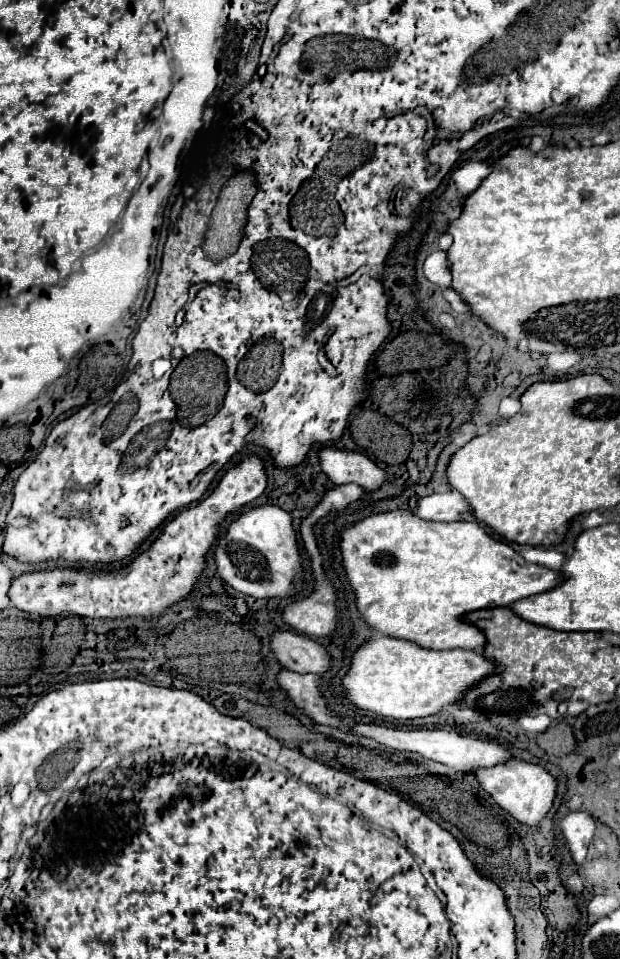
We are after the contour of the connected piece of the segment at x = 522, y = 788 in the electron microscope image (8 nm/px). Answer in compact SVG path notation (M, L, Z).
M509 761L507 765L497 765L491 769L475 771L475 777L481 781L483 789L501 805L509 815L521 821L527 827L539 829L545 815L551 811L555 795L557 795L557 779L545 771L541 765L525 763L525 761Z

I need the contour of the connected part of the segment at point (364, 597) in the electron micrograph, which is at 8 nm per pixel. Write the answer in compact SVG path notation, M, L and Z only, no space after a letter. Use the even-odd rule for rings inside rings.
M399 509L389 511L389 513L371 515L367 519L359 521L359 523L347 527L341 533L341 551L343 551L343 567L345 567L347 579L351 581L351 587L355 589L355 595L357 595L357 609L365 617L365 621L375 631L379 631L383 635L397 637L397 639L407 639L407 641L413 641L413 643L417 643L417 645L421 645L425 649L457 649L457 647L461 647L461 649L473 649L475 653L483 653L483 649L485 649L485 635L475 625L465 623L463 621L463 615L467 615L471 611L479 611L479 609L495 609L495 607L513 605L519 599L525 599L525 597L531 597L531 595L539 595L539 593L551 591L555 585L559 585L565 579L561 573L549 569L549 567L543 567L543 565L535 565L535 563L525 561L511 545L507 545L505 541L493 539L477 521L473 521L473 523L469 523L469 521L431 523L431 521L425 521L425 519L417 517L411 511L399 511Z

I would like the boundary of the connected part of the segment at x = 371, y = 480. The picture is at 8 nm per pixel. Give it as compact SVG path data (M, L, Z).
M327 447L319 457L323 473L327 473L335 485L355 483L365 491L377 491L387 481L387 471L361 453Z

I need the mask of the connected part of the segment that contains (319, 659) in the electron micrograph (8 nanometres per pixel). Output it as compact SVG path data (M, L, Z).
M277 631L271 637L271 651L279 659L281 665L289 667L295 673L313 673L327 675L331 665L331 655L317 641L291 631Z

